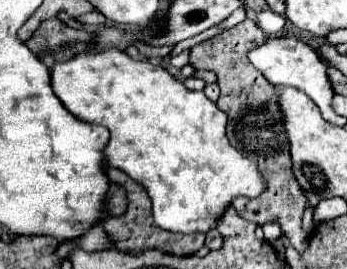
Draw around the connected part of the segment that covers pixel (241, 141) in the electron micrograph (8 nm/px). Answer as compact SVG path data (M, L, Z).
M247 18L245 22L233 26L231 30L223 30L221 34L213 36L211 40L195 44L191 48L189 64L195 70L213 70L217 74L217 78L219 78L217 84L221 88L217 106L219 106L219 110L223 110L229 116L227 136L235 148L239 148L247 158L251 158L259 164L263 176L267 176L267 182L269 182L269 188L263 196L259 196L255 200L235 198L233 208L237 210L239 216L243 216L245 220L251 220L259 226L277 220L281 224L283 234L287 236L289 244L295 250L305 252L309 248L309 232L305 232L301 228L301 220L303 220L307 196L301 190L301 186L297 184L293 170L291 170L289 140L285 134L283 112L279 108L279 94L277 94L275 86L271 86L263 78L263 74L247 60L247 52L265 44L267 38L269 36L253 20Z

